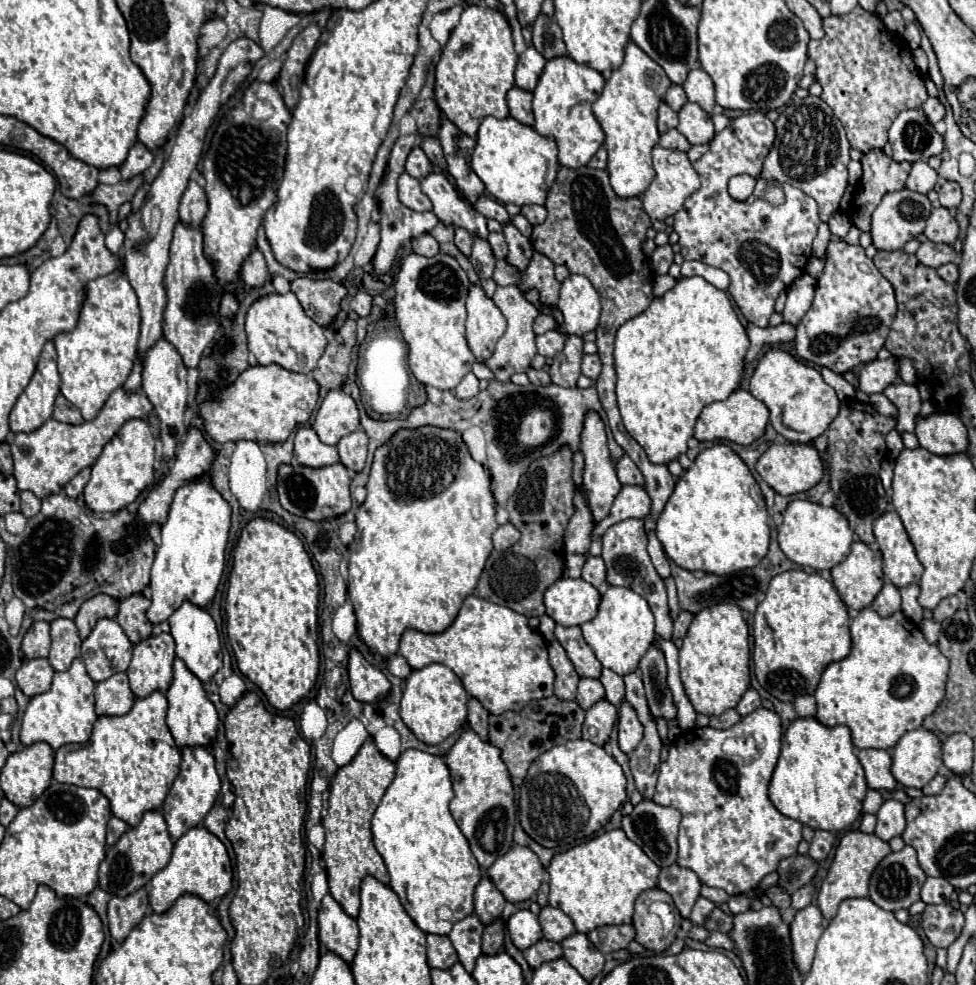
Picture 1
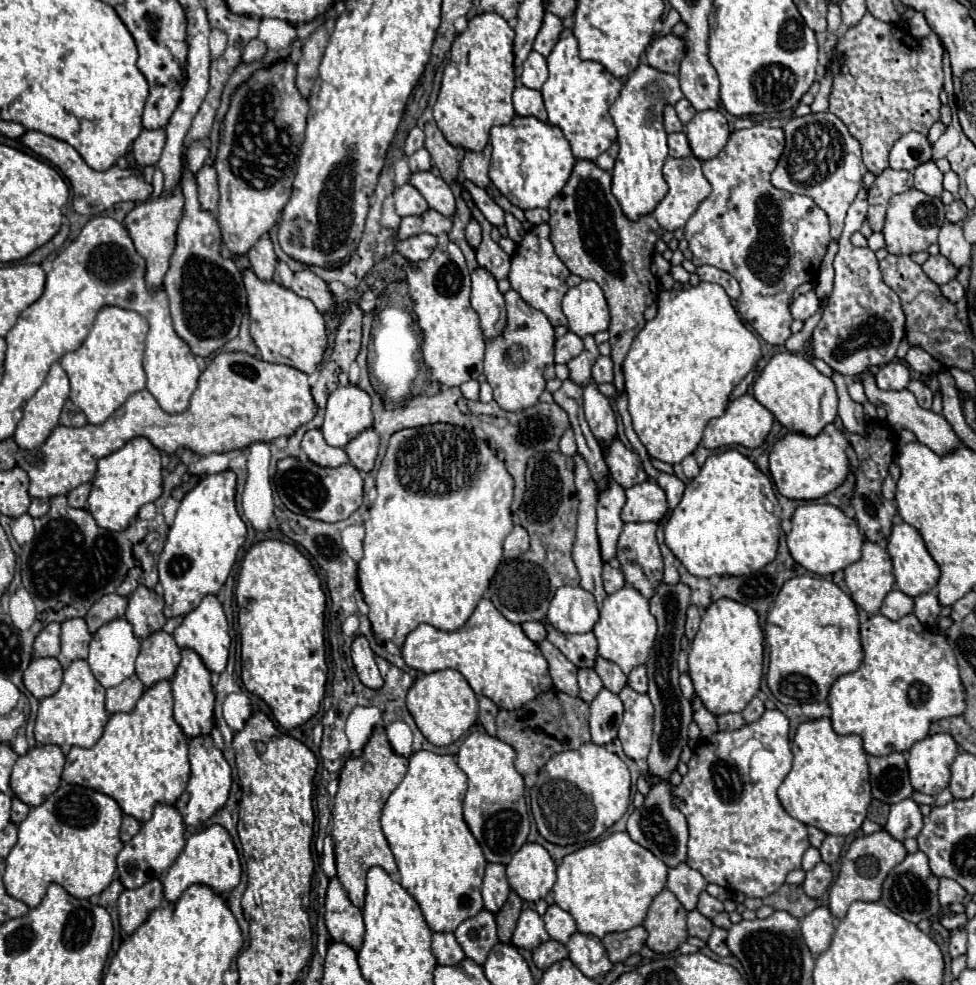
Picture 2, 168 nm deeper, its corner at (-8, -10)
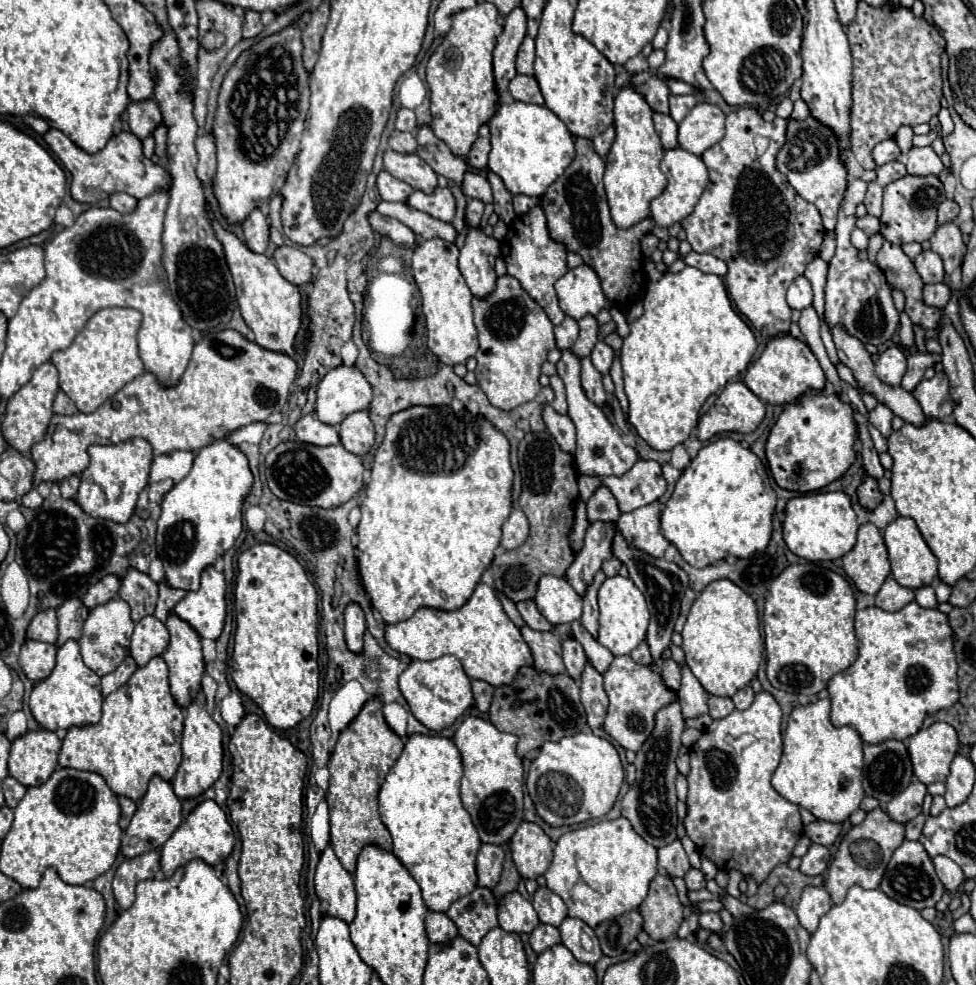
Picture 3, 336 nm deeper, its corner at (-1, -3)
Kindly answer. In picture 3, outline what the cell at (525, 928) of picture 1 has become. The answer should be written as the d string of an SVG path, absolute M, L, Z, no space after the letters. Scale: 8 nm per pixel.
M517 891L499 901L499 927L509 933L531 933L539 925L537 913L525 897Z

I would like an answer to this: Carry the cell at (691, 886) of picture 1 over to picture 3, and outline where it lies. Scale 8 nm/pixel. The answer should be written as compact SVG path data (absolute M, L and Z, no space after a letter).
M679 839L675 843L659 849L659 865L667 871L667 875L671 879L685 877L685 873L691 869L691 863L689 863Z

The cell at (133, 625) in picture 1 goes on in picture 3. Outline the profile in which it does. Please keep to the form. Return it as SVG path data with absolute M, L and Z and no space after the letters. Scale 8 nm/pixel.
M129 569L127 575L121 579L119 597L129 603L131 619L139 621L147 615L153 615L159 597L159 587L155 581L149 579L149 575L137 569Z

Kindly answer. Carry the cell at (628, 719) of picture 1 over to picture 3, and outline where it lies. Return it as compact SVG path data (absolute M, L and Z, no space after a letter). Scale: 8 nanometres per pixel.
M629 655L615 657L611 667L605 671L605 691L609 695L609 711L605 717L603 729L623 747L631 751L639 751L645 739L651 735L655 725L655 711L659 707L665 707L675 693L669 691L661 677L655 675L649 667L635 663Z

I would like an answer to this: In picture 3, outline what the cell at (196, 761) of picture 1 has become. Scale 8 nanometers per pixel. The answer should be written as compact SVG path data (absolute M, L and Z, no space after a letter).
M199 697L185 709L185 729L183 729L183 761L177 769L175 779L171 781L173 791L179 799L193 799L205 793L221 775L223 771L223 745L221 745L221 729L211 719L205 709L205 697Z

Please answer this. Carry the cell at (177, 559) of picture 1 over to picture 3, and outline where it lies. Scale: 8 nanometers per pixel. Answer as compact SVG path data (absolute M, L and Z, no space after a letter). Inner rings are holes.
M219 439L207 447L203 447L195 461L191 473L179 481L161 503L161 517L159 517L159 531L157 531L157 555L165 565L165 581L171 589L183 589L183 591L197 591L199 589L199 577L201 573L213 565L219 557L225 555L227 549L233 547L235 539L241 533L241 505L245 495L253 487L253 475L247 465L247 457L231 445L227 439ZM189 523L193 527L193 537L187 537L183 533L183 525Z

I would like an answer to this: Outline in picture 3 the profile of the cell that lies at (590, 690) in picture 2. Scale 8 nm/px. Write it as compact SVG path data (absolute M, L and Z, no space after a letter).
M569 637L569 639L563 641L563 661L565 661L567 675L571 679L579 681L581 673L583 673L583 667L587 663L587 657L585 657L585 651L583 651L583 647L577 639Z

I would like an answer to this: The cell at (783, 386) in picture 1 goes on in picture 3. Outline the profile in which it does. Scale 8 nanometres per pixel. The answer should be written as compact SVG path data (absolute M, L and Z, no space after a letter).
M779 335L767 343L761 357L747 369L743 383L761 401L771 403L771 405L787 405L787 403L795 403L805 391L811 391L811 389L823 391L825 373L805 341L799 341L791 335Z

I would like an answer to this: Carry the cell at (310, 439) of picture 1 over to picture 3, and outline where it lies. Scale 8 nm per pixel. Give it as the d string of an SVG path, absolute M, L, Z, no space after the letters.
M313 413L301 417L295 423L295 437L303 443L317 445L317 447L329 447L339 443L339 433L335 431L335 427L321 423Z

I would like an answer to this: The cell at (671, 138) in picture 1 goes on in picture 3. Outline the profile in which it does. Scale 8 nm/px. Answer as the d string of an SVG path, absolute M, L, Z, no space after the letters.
M655 113L653 119L655 119L655 131L661 137L661 145L665 149L675 149L679 143L677 141L677 123L669 115L659 115L659 113Z

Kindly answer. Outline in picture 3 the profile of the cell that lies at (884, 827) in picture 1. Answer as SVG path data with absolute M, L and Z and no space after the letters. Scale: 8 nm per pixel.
M911 781L905 791L901 791L899 795L895 795L895 797L885 805L887 815L889 815L895 823L907 823L907 821L915 819L915 817L921 813L921 805L923 805L925 793L927 793L927 789L925 789L923 783Z

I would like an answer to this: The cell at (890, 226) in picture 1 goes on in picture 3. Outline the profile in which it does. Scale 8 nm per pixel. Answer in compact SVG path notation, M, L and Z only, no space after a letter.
M905 175L895 183L889 183L883 191L883 215L881 215L881 235L895 245L903 243L923 243L937 229L937 207L945 199L943 185L937 177L915 177Z

